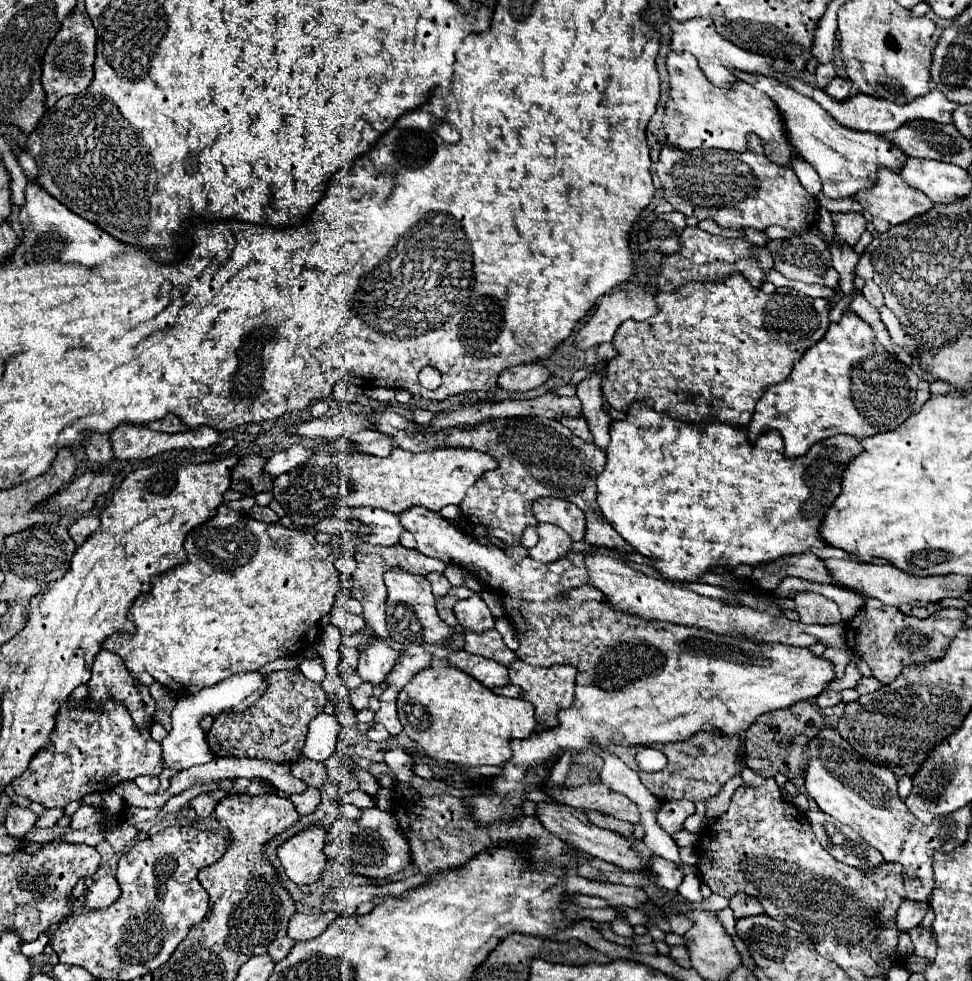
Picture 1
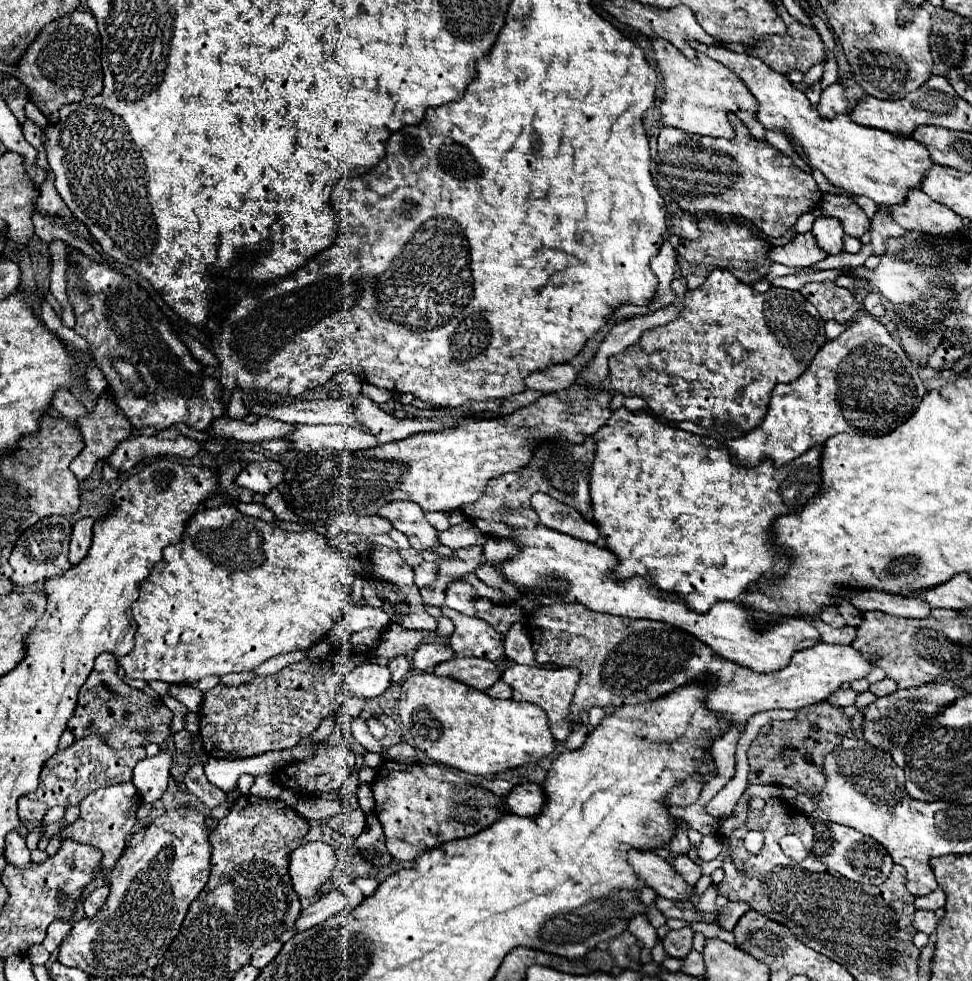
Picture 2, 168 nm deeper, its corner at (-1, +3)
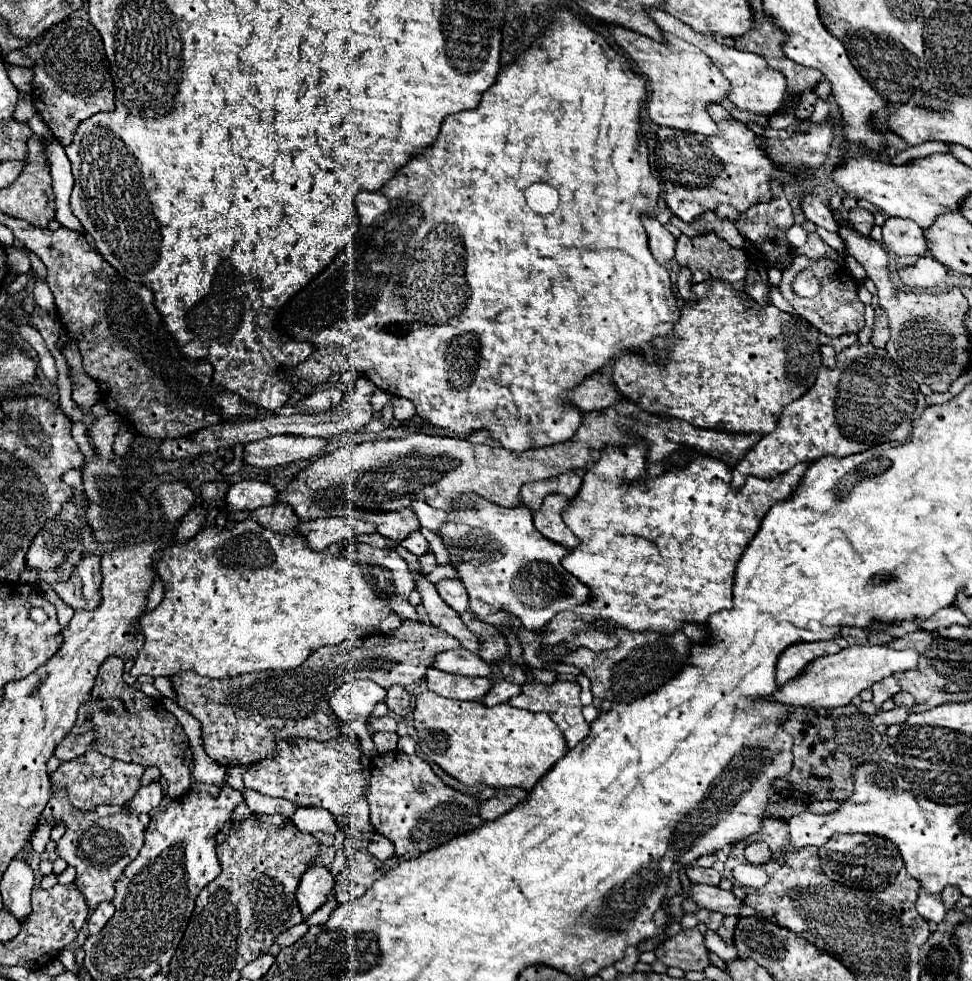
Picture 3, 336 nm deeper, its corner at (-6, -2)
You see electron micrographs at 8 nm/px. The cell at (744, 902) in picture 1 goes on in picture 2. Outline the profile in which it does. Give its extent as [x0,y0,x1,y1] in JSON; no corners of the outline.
[719,902,751,930]

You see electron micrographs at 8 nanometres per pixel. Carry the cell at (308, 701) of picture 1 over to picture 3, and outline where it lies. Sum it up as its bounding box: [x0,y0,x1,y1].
[170,620,460,765]

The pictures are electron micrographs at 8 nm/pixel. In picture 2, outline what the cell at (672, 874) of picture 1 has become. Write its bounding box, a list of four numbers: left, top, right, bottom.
[671,854,701,884]

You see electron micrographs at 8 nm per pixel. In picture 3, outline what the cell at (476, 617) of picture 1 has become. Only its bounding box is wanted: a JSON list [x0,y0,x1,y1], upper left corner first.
[436,577,468,613]

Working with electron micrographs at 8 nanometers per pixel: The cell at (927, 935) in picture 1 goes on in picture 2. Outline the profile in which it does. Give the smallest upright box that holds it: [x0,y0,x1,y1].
[913,910,939,934]

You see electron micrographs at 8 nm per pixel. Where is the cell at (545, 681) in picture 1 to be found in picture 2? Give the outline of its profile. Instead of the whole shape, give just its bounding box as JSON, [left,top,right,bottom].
[503,664,579,742]

